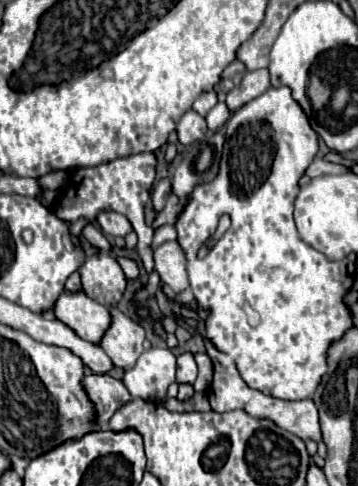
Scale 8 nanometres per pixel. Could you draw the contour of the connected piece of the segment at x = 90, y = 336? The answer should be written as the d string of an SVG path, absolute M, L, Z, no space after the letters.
M64 290L54 304L54 314L60 322L70 326L80 338L94 344L100 342L100 336L110 324L108 308L88 298L82 290L80 292Z

